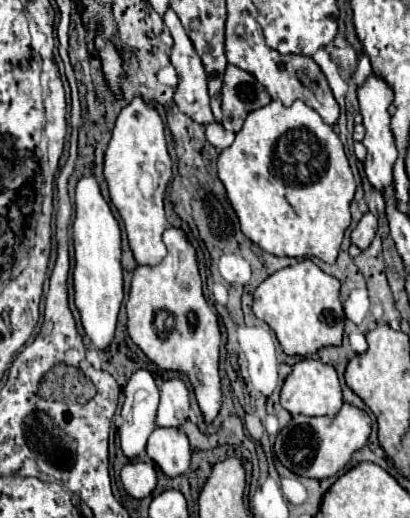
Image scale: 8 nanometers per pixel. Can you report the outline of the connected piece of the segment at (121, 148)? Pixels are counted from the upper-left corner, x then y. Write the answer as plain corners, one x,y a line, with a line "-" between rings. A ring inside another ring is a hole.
140,96
124,106
116,120
104,158
104,178
108,182
110,202
124,222
136,264
160,264
162,256
166,256
166,246
162,242
162,232
168,228
164,216
164,192
172,178
172,160
164,140
162,118

